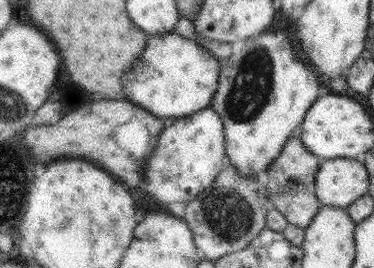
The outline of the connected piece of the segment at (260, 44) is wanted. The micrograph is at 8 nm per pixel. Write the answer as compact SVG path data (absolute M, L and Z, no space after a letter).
M280 29L273 33L261 33L241 42L228 59L221 59L221 75L211 109L219 115L223 122L225 153L230 165L245 177L257 177L263 173L279 157L287 140L295 135L297 127L303 121L307 110L319 98L319 89L324 79L315 73L313 66L307 64L295 51L292 41L293 31Z

